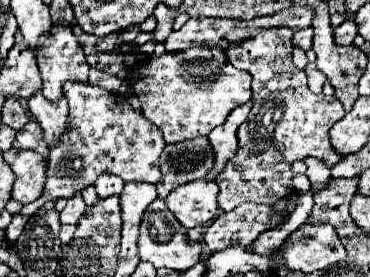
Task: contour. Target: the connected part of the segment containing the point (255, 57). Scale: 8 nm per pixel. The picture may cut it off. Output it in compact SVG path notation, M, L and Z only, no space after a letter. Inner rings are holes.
M266 28L260 30L254 38L248 38L244 42L238 42L226 50L228 60L248 70L252 76L252 110L246 118L246 122L238 128L238 154L232 158L222 174L218 174L216 184L220 186L218 204L224 212L234 210L242 202L256 202L256 204L274 204L282 194L292 194L290 178L294 176L290 170L290 164L296 160L304 160L306 156L316 156L326 166L338 164L344 156L332 146L328 138L328 130L334 122L338 122L346 110L338 102L336 96L316 96L308 90L306 84L306 72L296 68L292 62L292 34L294 30L288 28Z

